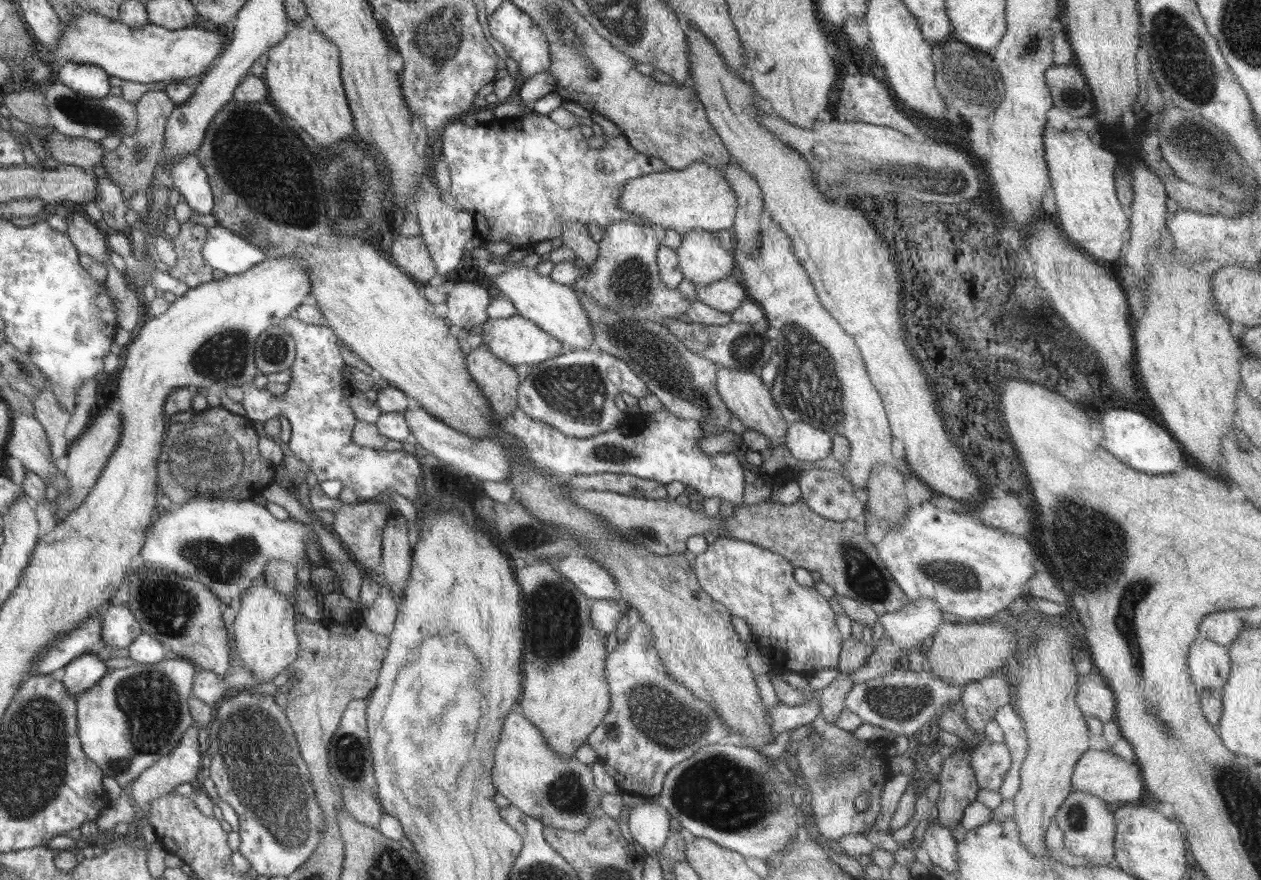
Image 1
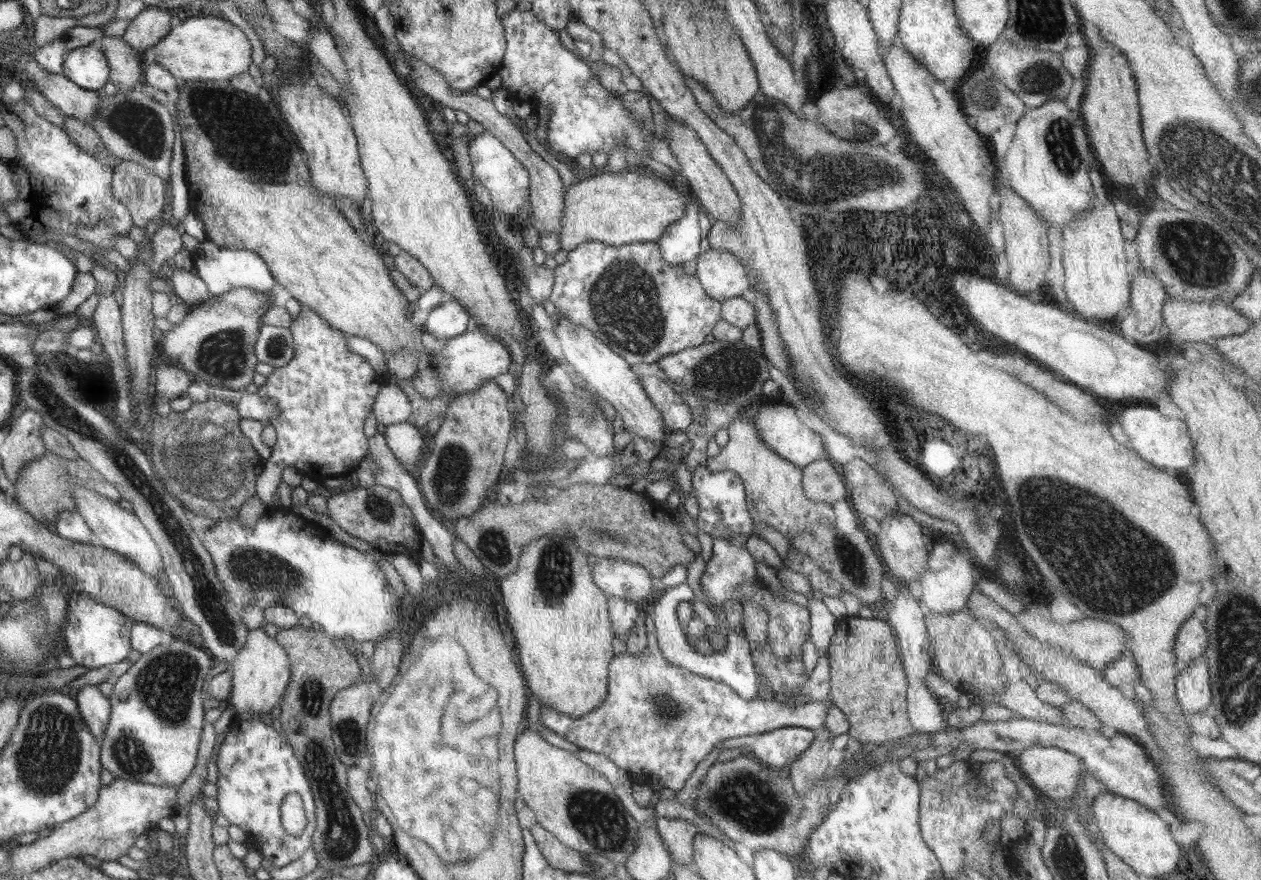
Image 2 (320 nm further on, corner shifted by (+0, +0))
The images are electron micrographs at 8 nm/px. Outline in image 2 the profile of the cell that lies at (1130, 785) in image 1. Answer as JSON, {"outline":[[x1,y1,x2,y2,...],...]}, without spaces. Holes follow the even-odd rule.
{"outline":[[1033,744,1022,749,1018,754,1013,755,1019,769,1026,775,1029,783,1038,788,1052,800,1064,804,1077,795,1079,782,1082,781,1082,760,1075,754,1060,750,1055,746,1042,746]]}

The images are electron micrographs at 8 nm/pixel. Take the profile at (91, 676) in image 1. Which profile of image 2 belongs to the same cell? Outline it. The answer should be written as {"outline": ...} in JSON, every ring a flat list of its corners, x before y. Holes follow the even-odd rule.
{"outline":[[84,685,73,693,83,721,87,723,92,734,102,741,111,720,111,699,102,695,98,685]]}

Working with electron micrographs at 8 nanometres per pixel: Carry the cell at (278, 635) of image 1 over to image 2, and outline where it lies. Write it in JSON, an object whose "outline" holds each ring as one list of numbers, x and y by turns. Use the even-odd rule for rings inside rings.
{"outline":[[264,628,249,630,245,647,238,650,232,662,229,668,232,675,229,703,239,714,252,712,253,716,259,717,263,713,270,713,274,706,281,703,284,690,291,682,292,662,276,638,270,637]]}

